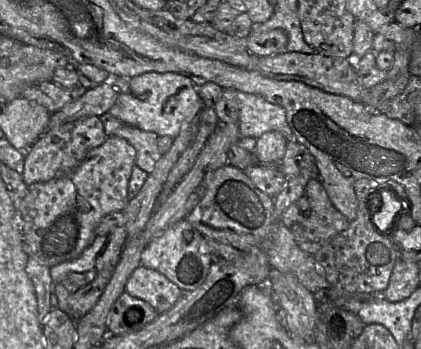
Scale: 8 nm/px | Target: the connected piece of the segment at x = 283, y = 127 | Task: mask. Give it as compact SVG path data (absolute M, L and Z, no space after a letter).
M238 91L237 97L240 101L238 124L241 137L257 139L265 132L277 131L287 142L295 141L283 107L251 93Z

